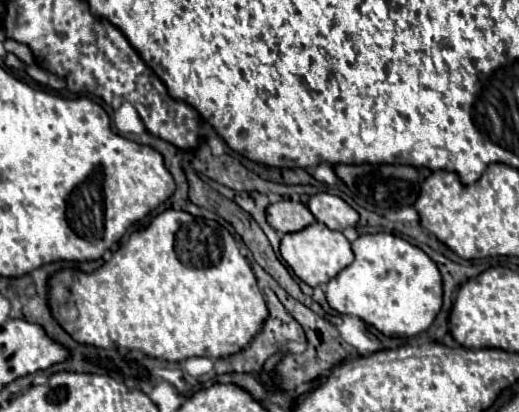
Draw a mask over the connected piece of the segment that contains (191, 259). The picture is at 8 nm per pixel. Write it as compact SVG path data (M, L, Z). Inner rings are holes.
M164 210L158 216L154 216L144 228L134 230L130 234L128 242L114 252L112 260L106 262L102 268L98 268L92 274L84 274L84 272L78 272L78 270L60 270L60 272L56 272L50 278L50 308L52 308L54 318L60 322L60 326L76 342L80 342L80 344L90 344L90 346L104 349L122 348L126 350L140 350L146 356L160 358L160 360L166 360L170 364L184 362L186 358L192 358L192 356L222 358L222 356L236 354L238 350L242 350L242 348L246 348L250 344L250 338L254 338L254 334L258 334L258 330L262 330L262 322L266 322L266 300L264 300L264 294L260 292L260 288L256 284L256 278L254 278L254 272L252 272L250 264L246 262L246 258L240 254L240 250L236 246L236 240L232 238L232 234L224 226L220 226L218 222L214 222L214 220L194 218L192 214L182 212L182 210ZM66 302L74 302L76 304L76 308L78 308L78 320L66 320L60 314L60 308Z

